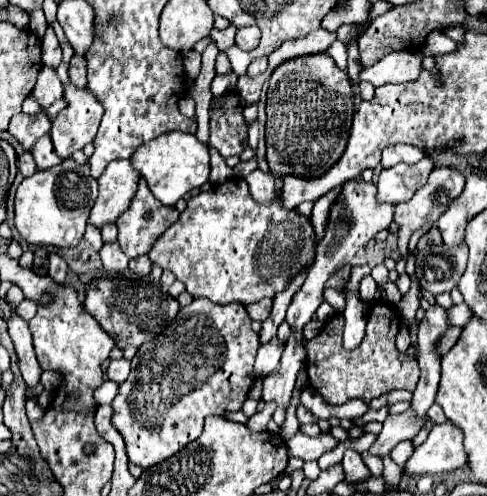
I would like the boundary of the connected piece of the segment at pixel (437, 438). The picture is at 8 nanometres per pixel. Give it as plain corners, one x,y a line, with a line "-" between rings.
446,421
434,425
428,439
418,445
412,457
404,463
404,473
410,477
424,473
446,473
466,463
466,451
462,445
462,431

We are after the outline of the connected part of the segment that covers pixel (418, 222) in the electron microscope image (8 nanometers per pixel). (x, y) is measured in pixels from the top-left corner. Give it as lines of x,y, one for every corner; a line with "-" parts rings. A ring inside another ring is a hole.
436,167
426,185
416,191
416,195
406,201
406,203
400,203
396,205
394,209
394,221
398,223
398,249
402,255
408,253
408,243
410,243
410,237
424,225
424,223
432,223
436,225
436,219
440,219
440,215
450,207
452,199
456,199
456,195
460,195
460,191
464,189
464,175
458,173
458,171
452,171
452,169
446,169
446,167

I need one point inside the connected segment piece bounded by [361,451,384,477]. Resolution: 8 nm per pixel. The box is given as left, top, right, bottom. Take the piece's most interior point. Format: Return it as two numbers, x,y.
375,464

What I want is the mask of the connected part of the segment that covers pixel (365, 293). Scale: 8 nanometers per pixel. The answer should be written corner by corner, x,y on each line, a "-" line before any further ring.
367,275
360,283
359,292
362,299
373,299
378,290
377,284
371,275

